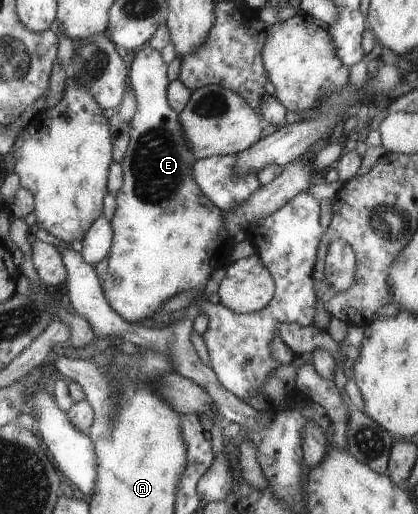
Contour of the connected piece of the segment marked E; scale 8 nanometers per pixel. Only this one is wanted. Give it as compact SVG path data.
M145 44L136 51L127 70L127 82L134 93L136 111L128 125L131 127L127 134L128 145L119 162L122 183L115 194L115 211L110 220L111 247L106 256L93 266L108 305L122 320L130 323L152 316L162 303L184 291L202 294L210 275L230 264L229 257L236 244L226 233L222 223L223 212L202 194L192 179L192 165L196 159L190 153L178 113L168 105L166 69L167 64L162 61L161 54Z

